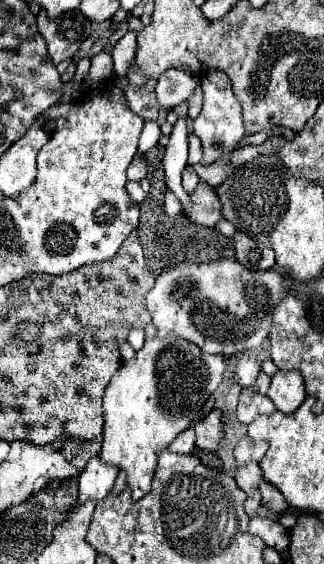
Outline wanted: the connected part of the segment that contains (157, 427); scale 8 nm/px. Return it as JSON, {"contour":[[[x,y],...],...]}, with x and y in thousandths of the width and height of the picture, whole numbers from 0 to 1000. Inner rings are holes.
{"contour":[[[543,594],[451,601],[420,637],[383,640],[321,697],[321,782],[309,814],[395,839],[407,885],[463,871],[481,803],[512,796],[543,771],[580,761],[636,707],[685,679],[698,640],[685,629],[623,626],[617,615]]]}

